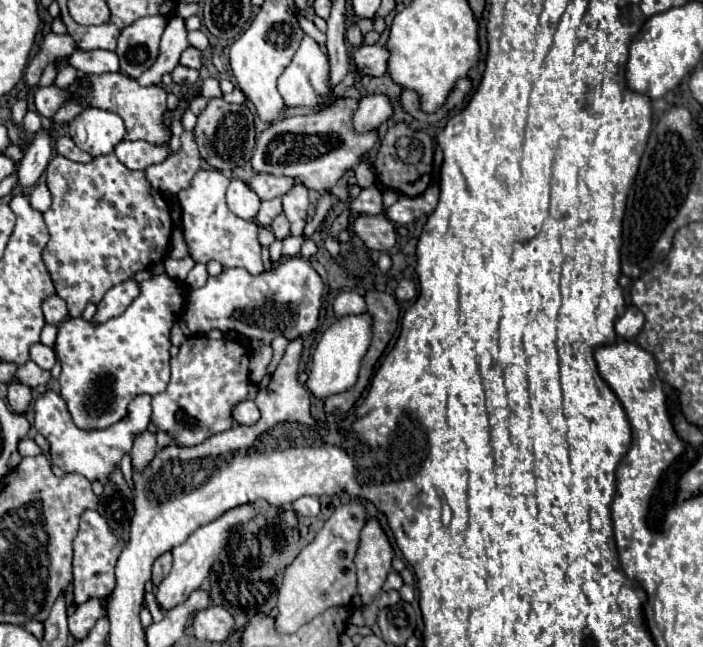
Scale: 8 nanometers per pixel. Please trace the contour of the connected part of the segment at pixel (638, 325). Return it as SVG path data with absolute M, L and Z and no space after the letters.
M629 306L627 312L615 322L615 330L617 330L617 334L619 334L623 340L633 342L633 340L637 338L637 334L641 332L643 322L645 322L643 314L641 314L635 306Z

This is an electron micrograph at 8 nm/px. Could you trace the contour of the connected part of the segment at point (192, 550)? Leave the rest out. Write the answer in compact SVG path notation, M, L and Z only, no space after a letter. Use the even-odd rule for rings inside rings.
M241 504L237 508L231 508L229 512L221 514L217 520L197 528L185 544L175 546L171 550L173 554L173 570L171 574L161 582L161 586L157 588L157 602L161 608L171 610L173 606L177 606L179 602L183 602L195 588L201 586L201 582L209 576L209 570L213 566L213 562L217 560L217 556L221 554L221 548L225 548L225 540L229 540L229 532L239 526L249 522L255 516L255 504Z

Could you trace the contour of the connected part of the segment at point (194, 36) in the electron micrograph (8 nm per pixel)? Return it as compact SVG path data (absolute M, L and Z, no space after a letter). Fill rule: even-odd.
M193 30L193 32L189 32L189 44L195 46L197 50L205 50L205 48L209 46L207 36L205 36L201 30Z

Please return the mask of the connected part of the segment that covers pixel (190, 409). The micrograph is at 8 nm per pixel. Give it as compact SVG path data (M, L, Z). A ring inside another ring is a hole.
M189 336L175 358L171 358L171 382L165 392L153 396L153 416L151 422L165 432L171 432L175 444L195 446L207 440L211 434L225 432L233 426L231 410L235 404L245 400L249 394L249 350L237 338L223 336L221 340L211 340L207 336Z

